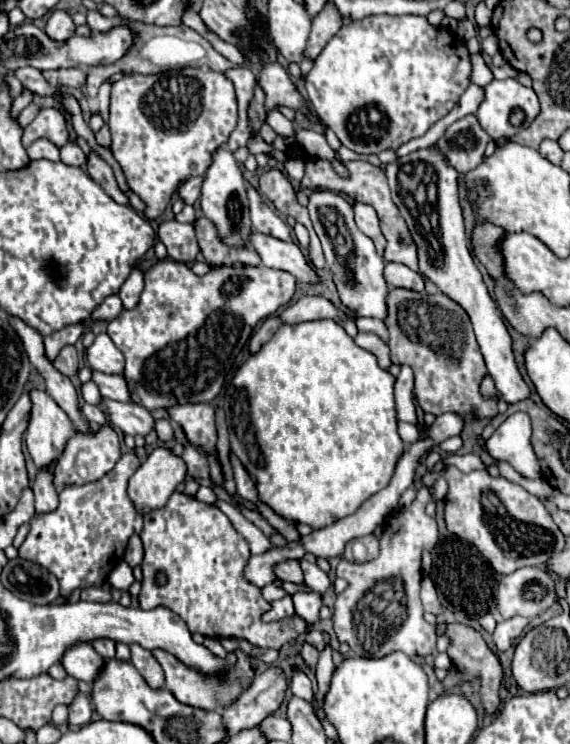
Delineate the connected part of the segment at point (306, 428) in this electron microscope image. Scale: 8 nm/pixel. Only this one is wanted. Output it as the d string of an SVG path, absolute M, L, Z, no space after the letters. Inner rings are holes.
M320 319L320 321L304 321L304 323L294 323L294 325L282 323L278 331L274 333L274 337L266 345L262 345L258 353L246 359L246 363L238 369L238 373L234 375L232 383L228 385L224 393L224 409L226 409L228 431L230 431L230 445L232 445L232 451L240 457L252 481L256 483L260 501L270 505L278 515L282 515L284 519L292 523L308 523L314 529L322 529L322 527L328 527L332 521L352 515L370 495L384 489L390 483L396 461L404 449L404 443L398 435L398 419L394 411L394 383L396 383L396 377L384 371L378 365L378 359L370 351L358 347L354 339L336 321Z

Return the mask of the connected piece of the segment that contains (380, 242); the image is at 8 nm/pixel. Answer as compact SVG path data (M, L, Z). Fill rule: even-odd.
M354 201L352 209L354 209L354 215L356 215L356 225L360 227L362 233L366 233L374 241L376 251L382 255L386 239L380 231L380 223L378 223L378 215L376 215L374 207L370 207L366 203L360 203L360 201Z

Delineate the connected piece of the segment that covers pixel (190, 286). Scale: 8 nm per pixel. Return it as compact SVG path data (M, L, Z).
M164 259L154 263L144 273L144 291L134 309L124 309L114 321L108 323L108 335L114 345L124 353L126 367L124 379L128 383L130 401L146 407L148 411L170 409L184 403L210 403L222 389L224 377L230 371L236 355L250 339L252 329L260 319L276 313L286 305L296 289L294 275L264 265L258 267L214 267L204 277L190 271L186 263Z

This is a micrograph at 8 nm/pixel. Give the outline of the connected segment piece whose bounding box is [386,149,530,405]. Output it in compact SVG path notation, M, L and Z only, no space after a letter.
M420 149L394 163L388 163L386 177L392 191L392 201L400 209L410 235L418 249L420 273L432 281L444 295L464 307L474 325L478 345L482 349L490 377L496 383L496 391L506 403L518 403L530 397L530 387L524 383L512 355L512 339L506 323L490 297L482 275L468 251L468 241L464 233L462 209L458 203L458 171L446 165L442 153L434 149Z

